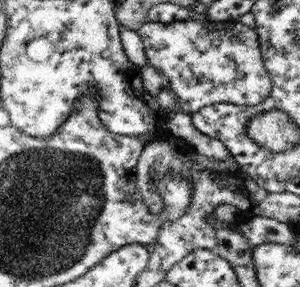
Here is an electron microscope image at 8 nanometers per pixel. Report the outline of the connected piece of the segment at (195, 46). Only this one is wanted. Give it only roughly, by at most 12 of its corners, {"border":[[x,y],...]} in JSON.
{"border":[[238,20],[148,21],[147,65],[171,112],[256,106],[272,92]]}

